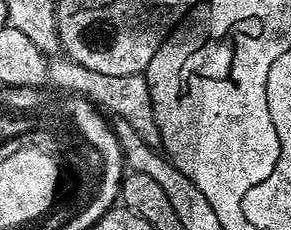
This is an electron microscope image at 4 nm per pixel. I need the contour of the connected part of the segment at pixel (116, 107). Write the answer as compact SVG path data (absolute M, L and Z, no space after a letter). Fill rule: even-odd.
M58 55L48 60L48 82L59 89L67 89L66 92L83 95L106 112L113 112L116 118L129 121L150 148L158 150L162 146L160 130L157 129L156 118L153 117L152 97L149 96L149 87L144 74L110 76L97 73L96 70L85 69L65 55Z

